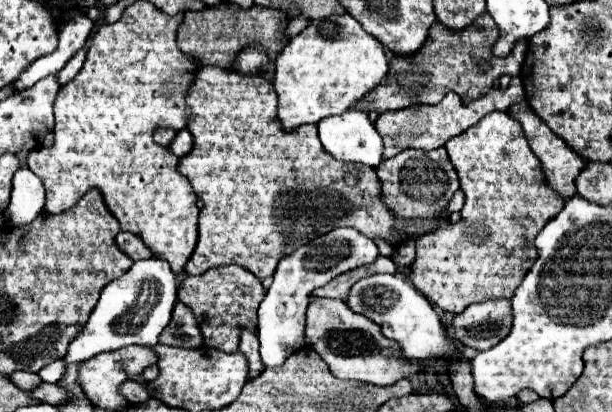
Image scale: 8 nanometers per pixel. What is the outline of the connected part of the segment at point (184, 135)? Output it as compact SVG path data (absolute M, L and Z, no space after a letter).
M183 128L183 130L179 130L177 134L175 134L175 138L173 138L173 142L169 144L169 150L175 154L175 156L185 156L189 150L191 150L191 146L193 146L193 138L191 138L191 132L187 130L187 128Z

